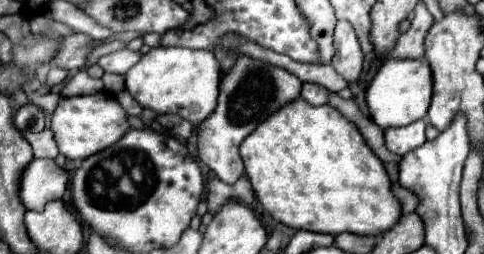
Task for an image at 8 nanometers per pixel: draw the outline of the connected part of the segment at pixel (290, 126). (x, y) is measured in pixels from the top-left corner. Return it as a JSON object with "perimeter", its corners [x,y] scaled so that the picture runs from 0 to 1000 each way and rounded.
{"perimeter":[[[624,382],[591,406],[579,437],[562,445],[541,492],[533,492],[500,563],[496,563],[496,618],[504,634],[504,657],[508,657],[508,689],[521,720],[521,744],[537,791],[537,807],[579,878],[595,886],[595,894],[607,894],[607,902],[632,902],[632,909],[653,909],[653,917],[686,917],[686,925],[698,925],[698,917],[736,917],[736,925],[785,925],[793,909],[802,909],[806,894],[814,894],[814,878],[826,862],[831,831],[826,831],[826,799],[822,783],[810,768],[806,752],[806,705],[802,705],[802,681],[793,665],[793,642],[773,610],[773,594],[760,579],[756,547],[748,539],[744,508],[719,469],[711,461],[694,421],[686,413],[661,413],[661,421],[645,421],[640,406],[632,406]]]}

